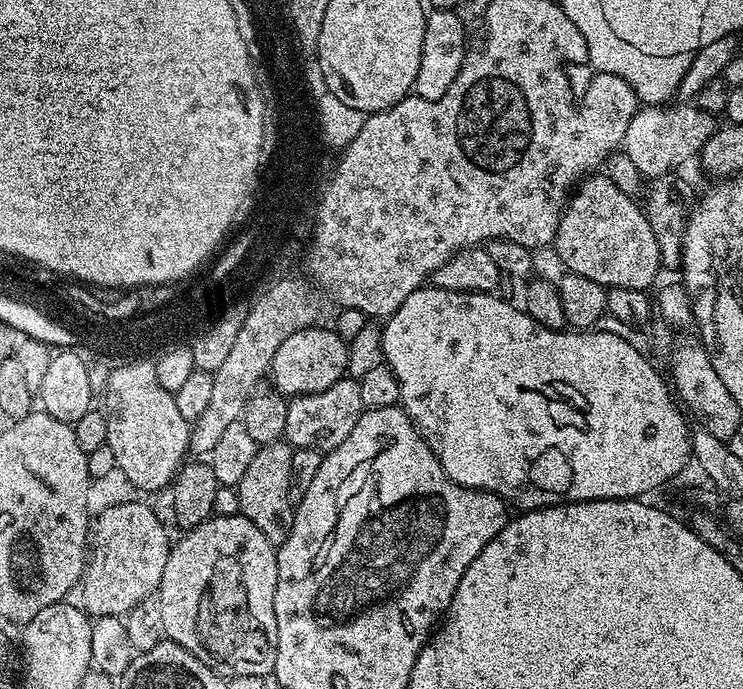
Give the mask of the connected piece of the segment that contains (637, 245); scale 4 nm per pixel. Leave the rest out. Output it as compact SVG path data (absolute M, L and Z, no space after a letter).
M589 174L580 181L578 187L569 195L564 211L560 214L560 225L556 231L554 249L567 271L578 274L582 278L590 278L594 282L608 288L651 289L656 275L662 272L660 247L650 230L647 215L611 180L601 174Z

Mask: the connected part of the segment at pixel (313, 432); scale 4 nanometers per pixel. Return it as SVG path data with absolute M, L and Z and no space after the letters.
M351 378L334 382L334 386L321 392L293 396L287 401L287 405L283 439L293 449L313 448L323 454L342 446L342 442L346 442L346 438L350 436L350 430L358 426L360 415L366 411L358 383Z

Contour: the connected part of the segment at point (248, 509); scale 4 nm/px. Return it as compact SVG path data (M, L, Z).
M283 439L257 447L250 466L246 466L246 474L242 474L238 485L240 494L240 512L273 546L278 546L288 536L288 529L292 523L294 505L288 501L288 491L292 485L290 462L293 449Z

